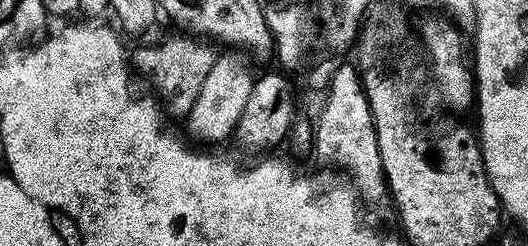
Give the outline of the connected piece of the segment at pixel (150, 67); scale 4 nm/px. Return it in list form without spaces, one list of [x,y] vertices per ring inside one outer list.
[[[178,34],[182,35],[170,35],[167,39],[159,38],[157,40],[159,43],[155,47],[138,45],[138,48],[132,51],[132,67],[137,74],[139,71],[140,74],[150,78],[157,98],[161,100],[165,110],[171,116],[174,114],[185,117],[189,115],[192,105],[196,105],[196,97],[200,97],[200,89],[208,78],[208,72],[212,69],[216,51],[209,47],[209,45],[211,46],[209,42],[203,41],[193,34]]]

